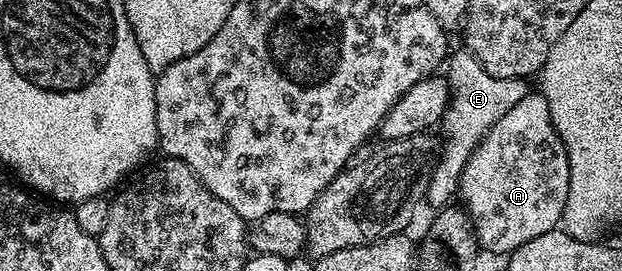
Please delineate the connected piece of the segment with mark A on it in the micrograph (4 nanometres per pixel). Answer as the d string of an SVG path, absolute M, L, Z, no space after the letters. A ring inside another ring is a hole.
M528 91L525 99L521 99L521 103L517 103L517 107L505 111L505 115L501 115L499 122L485 134L481 143L473 151L473 155L469 155L469 163L465 163L463 174L459 180L457 197L462 208L466 209L468 217L473 219L475 236L478 237L480 246L486 252L488 249L491 253L510 255L517 247L521 247L521 243L529 243L529 239L537 239L537 235L545 235L550 229L556 228L562 222L565 203L569 199L569 159L565 147L553 127L553 119L549 115L549 103L543 97L542 92Z

